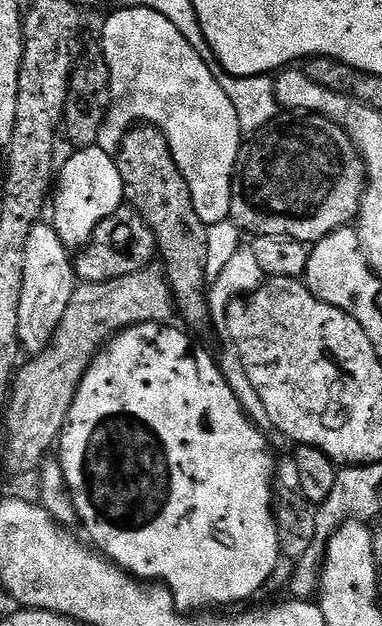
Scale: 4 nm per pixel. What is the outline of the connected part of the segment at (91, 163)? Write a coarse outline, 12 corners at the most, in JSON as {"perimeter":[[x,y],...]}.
{"perimeter":[[85,147],[61,166],[52,224],[69,249],[124,203],[115,158]]}

